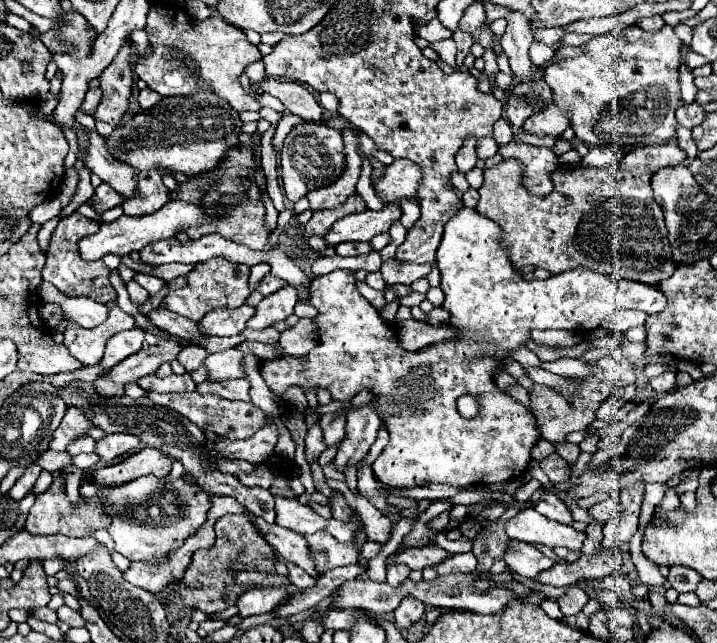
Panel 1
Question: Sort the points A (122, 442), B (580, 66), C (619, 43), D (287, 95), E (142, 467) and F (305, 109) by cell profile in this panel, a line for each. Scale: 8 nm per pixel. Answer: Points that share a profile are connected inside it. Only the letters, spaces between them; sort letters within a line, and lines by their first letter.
A
B C
D F
E

